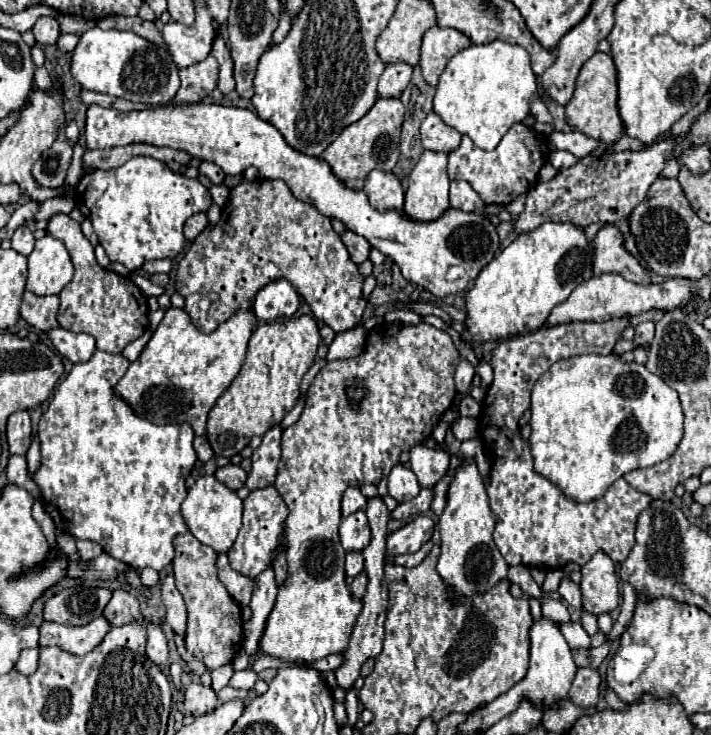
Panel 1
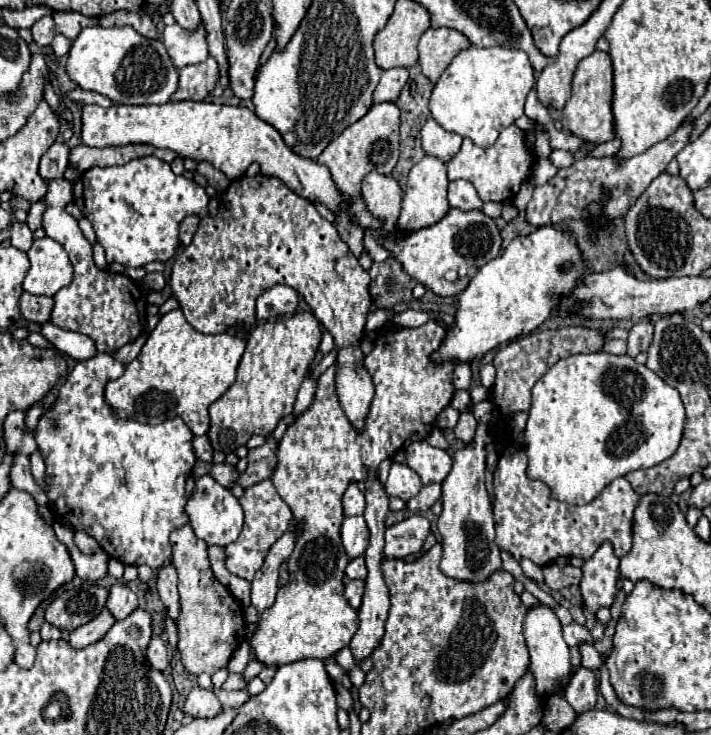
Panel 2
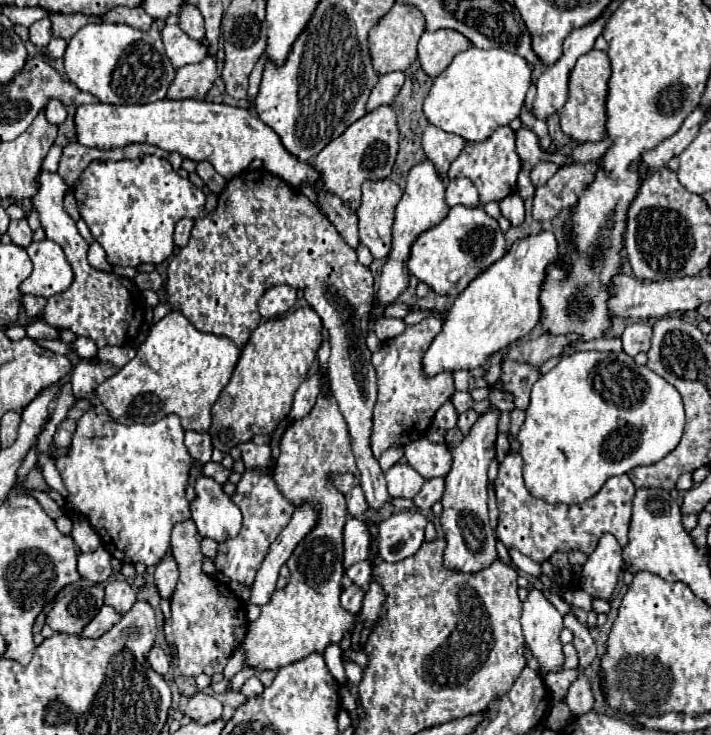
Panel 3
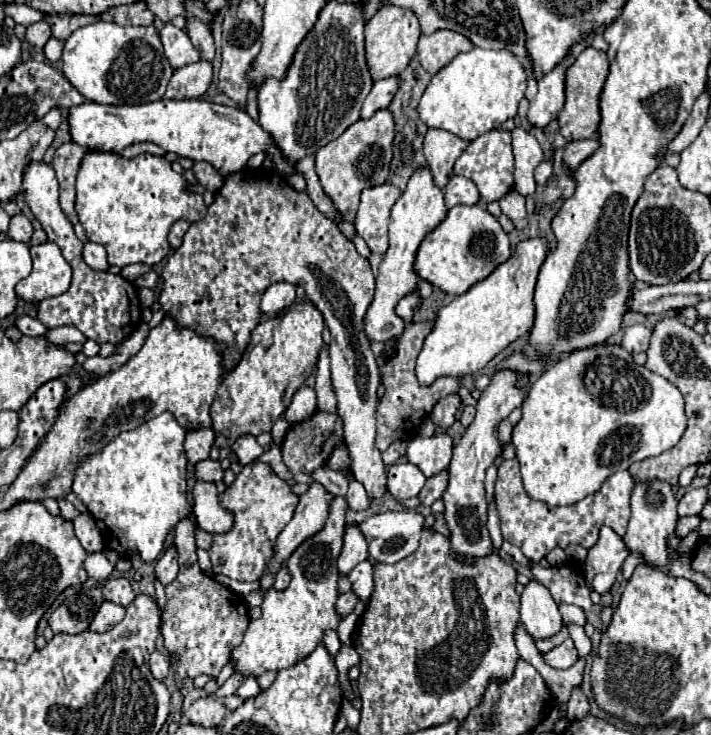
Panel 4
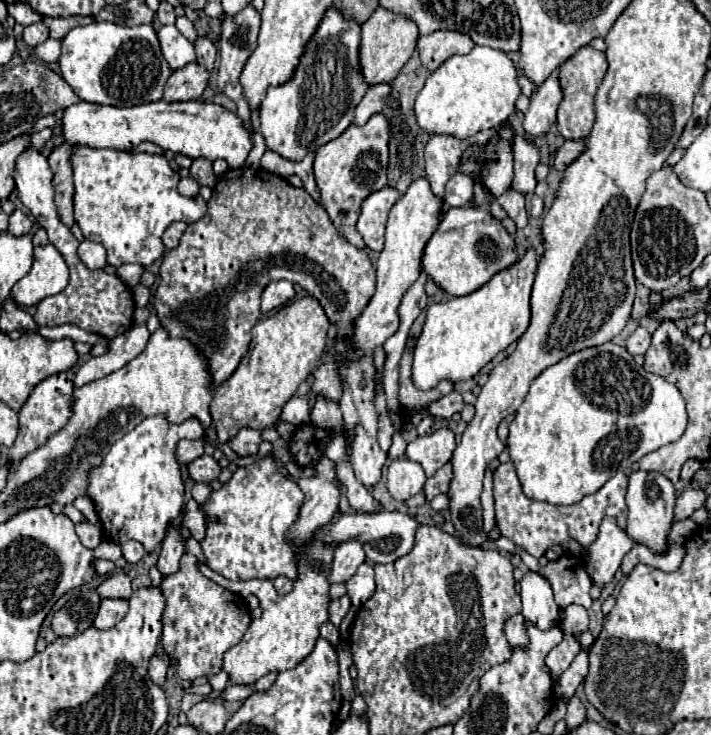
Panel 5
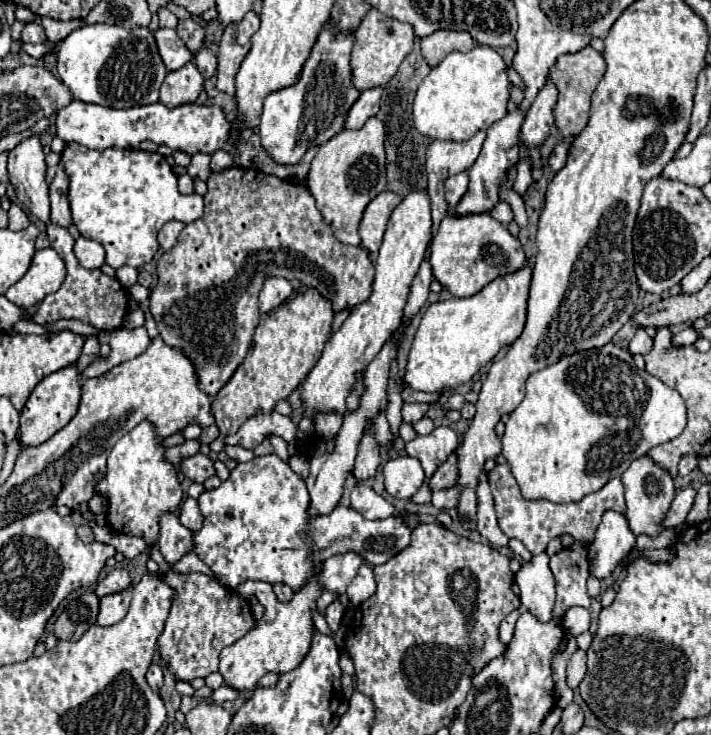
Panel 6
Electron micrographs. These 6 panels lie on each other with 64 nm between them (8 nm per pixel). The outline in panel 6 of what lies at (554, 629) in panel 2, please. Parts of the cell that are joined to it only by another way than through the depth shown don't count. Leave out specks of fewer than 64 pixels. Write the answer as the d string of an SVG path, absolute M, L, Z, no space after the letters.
M536 554L524 562L514 576L520 588L522 606L532 612L538 620L550 620L554 608L554 576L548 566L548 554Z

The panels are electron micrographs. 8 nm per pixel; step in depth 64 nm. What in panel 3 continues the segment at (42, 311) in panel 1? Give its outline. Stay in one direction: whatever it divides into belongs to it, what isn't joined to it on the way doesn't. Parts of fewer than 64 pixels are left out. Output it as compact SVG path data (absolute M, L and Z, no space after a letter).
M24 296L24 298L22 298L22 304L24 304L28 316L40 318L40 312L44 310L46 300L44 300L44 298L38 298L38 296Z

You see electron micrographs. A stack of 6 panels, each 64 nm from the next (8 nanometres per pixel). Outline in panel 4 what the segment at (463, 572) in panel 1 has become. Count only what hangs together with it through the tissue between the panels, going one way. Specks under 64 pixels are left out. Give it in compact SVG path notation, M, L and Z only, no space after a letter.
M498 370L486 390L482 392L476 404L476 418L466 428L460 444L454 446L454 456L450 462L450 482L448 490L444 492L444 514L446 524L452 532L452 550L464 556L488 556L492 554L490 534L486 530L486 500L484 500L484 474L486 468L494 462L496 456L502 452L502 444L498 440L498 424L524 402L526 390L516 386L520 380L520 372L516 370Z

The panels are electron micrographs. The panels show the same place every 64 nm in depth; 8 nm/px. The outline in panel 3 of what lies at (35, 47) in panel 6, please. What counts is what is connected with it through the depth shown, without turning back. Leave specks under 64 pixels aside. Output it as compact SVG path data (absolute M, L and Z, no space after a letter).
M52 38L48 42L48 56L50 58L62 58L64 50L66 50L66 42L62 38Z

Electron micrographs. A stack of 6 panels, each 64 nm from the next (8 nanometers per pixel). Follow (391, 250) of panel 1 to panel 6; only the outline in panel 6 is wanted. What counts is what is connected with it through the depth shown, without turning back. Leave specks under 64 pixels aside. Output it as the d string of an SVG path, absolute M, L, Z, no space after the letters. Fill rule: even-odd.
M72 100L68 106L60 108L60 112L56 114L56 134L64 142L76 142L76 144L82 144L92 150L106 150L106 148L114 148L114 146L116 148L138 148L138 144L142 140L152 140L156 144L170 146L172 150L182 150L186 154L196 154L196 152L212 154L216 150L234 152L238 148L240 140L236 144L230 144L230 128L232 128L232 122L224 116L224 112L218 106L198 106L198 104L184 104L180 108L166 108L164 104L156 102L156 104L136 106L136 108L128 108L128 110L114 110L114 108L106 108L106 106L96 106L96 104ZM448 214L432 240L430 264L434 278L454 296L474 296L492 280L524 268L526 254L520 240L514 238L508 228L494 220L490 214Z

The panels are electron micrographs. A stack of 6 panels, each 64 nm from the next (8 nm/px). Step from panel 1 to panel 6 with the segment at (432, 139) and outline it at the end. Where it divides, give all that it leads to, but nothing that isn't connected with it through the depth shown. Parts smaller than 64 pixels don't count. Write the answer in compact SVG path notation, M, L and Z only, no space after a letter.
M478 131L466 142L440 142L434 140L426 152L426 170L428 170L428 196L432 204L432 236L440 226L440 220L448 214L448 204L444 200L444 182L452 174L468 170L486 138L485 131Z

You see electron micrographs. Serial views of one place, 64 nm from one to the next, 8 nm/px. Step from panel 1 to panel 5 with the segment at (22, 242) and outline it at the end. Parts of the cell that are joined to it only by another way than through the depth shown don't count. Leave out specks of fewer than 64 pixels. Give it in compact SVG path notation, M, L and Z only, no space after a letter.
M14 210L10 214L10 226L8 226L8 232L12 232L14 236L22 236L22 234L28 234L32 228L32 222L30 218L22 212L22 210Z

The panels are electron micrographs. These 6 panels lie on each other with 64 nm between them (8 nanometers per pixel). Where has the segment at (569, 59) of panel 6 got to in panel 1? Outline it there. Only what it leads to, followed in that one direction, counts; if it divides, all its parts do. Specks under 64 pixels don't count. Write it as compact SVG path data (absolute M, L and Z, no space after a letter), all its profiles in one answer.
M596 52L590 60L584 62L584 66L580 68L580 74L576 78L576 90L572 100L566 104L566 122L586 134L588 138L594 138L606 146L614 144L622 134L624 134L624 126L616 108L616 100L618 100L618 86L616 86L616 66L610 58L610 54L604 52Z

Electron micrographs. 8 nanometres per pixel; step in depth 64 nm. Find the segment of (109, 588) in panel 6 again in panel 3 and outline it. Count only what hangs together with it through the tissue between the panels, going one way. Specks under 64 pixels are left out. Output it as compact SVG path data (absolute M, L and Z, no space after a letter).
M126 580L108 582L104 586L104 592L106 592L106 604L114 606L120 614L128 612L128 608L132 608L132 604L136 602L136 594Z

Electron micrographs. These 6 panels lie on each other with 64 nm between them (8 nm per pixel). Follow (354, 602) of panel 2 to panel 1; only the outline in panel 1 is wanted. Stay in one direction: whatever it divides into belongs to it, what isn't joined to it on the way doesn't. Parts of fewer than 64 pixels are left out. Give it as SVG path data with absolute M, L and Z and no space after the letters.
M362 572L360 576L356 576L356 578L350 582L348 590L352 592L352 598L354 598L354 600L362 600L362 594L366 592L366 582L368 582L366 572Z

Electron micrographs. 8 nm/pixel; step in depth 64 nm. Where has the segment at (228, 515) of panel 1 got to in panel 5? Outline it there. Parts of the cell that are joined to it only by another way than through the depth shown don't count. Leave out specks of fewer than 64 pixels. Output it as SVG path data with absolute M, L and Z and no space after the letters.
M194 484L194 488L190 490L190 494L192 494L192 498L198 502L198 504L204 504L204 500L210 496L210 492L212 492L212 488L208 486L208 484Z

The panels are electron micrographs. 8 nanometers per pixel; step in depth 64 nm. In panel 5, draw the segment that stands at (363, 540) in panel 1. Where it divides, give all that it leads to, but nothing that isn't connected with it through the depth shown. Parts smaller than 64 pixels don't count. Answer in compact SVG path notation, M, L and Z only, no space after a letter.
M354 538L354 540L348 540L344 544L340 544L334 552L334 558L332 558L332 570L328 574L328 582L330 584L342 584L342 582L348 582L356 568L366 560L366 554L364 554L364 548L362 544Z

